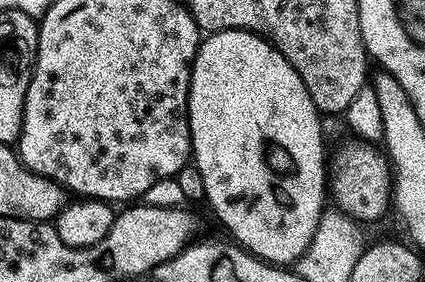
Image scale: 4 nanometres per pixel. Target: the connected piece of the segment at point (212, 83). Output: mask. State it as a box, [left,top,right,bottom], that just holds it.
[188,31,326,265]

